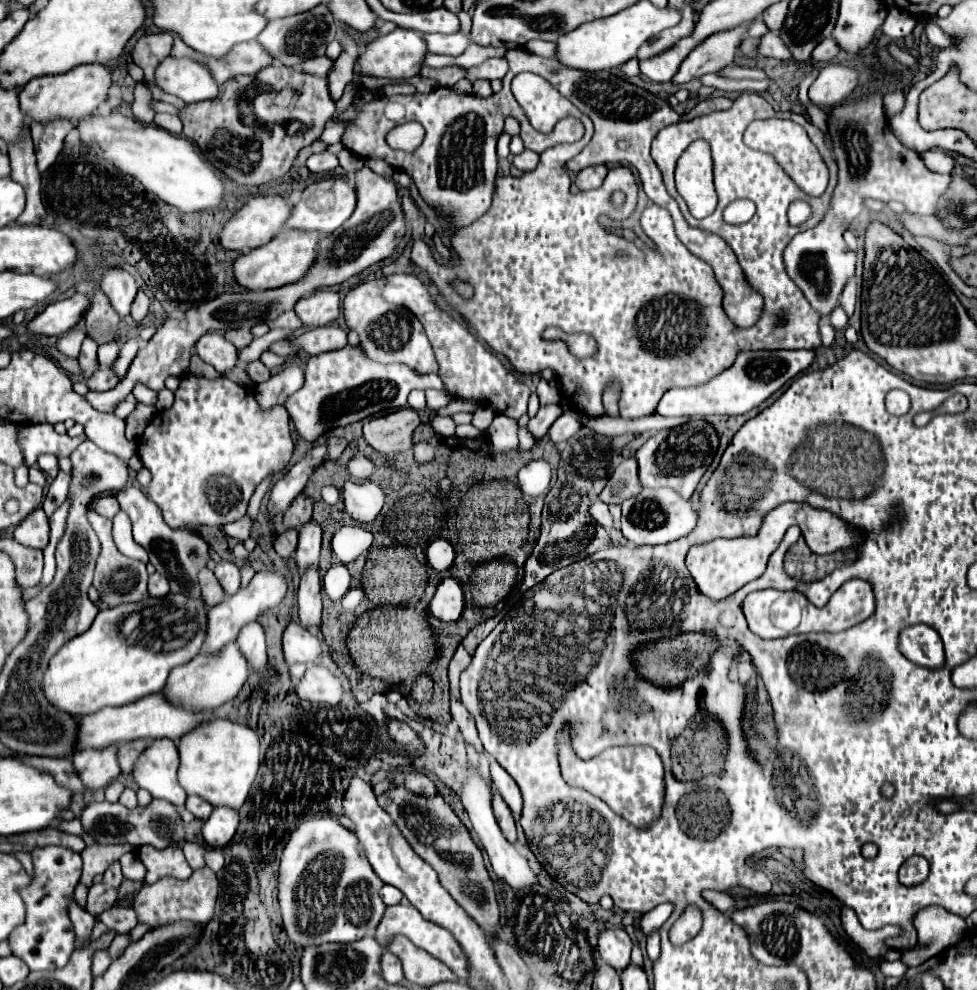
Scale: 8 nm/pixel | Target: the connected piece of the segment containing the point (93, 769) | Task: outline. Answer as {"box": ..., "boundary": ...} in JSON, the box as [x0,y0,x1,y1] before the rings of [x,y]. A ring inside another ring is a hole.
{"box":[72,747,120,791],"boundary":[[[116,747],[84,749],[72,757],[72,765],[88,791],[98,791],[120,775],[120,767],[116,763]]]}

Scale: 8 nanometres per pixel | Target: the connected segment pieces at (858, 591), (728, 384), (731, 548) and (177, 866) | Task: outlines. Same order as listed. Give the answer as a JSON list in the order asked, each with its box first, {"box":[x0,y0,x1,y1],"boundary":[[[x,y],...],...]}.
[{"box":[743,579,874,639],"boundary":[[[851,579],[848,583],[844,583],[832,595],[830,603],[822,609],[814,607],[802,593],[775,589],[754,591],[748,594],[743,602],[743,613],[748,627],[762,639],[778,639],[796,633],[840,633],[868,619],[872,611],[874,611],[872,587],[862,579]]]},{"box":[656,349,814,419],"boundary":[[[814,349],[796,351],[744,351],[734,361],[732,369],[726,369],[702,387],[692,389],[668,389],[658,403],[656,413],[664,417],[694,417],[702,419],[706,415],[742,415],[764,403],[772,393],[776,393],[786,381],[794,379],[798,373],[808,369],[814,361]]]},{"box":[686,503,864,599],"boundary":[[[782,503],[764,519],[764,525],[756,537],[714,539],[714,541],[696,545],[688,551],[686,567],[688,567],[690,575],[694,577],[698,589],[704,595],[708,595],[712,599],[728,597],[736,589],[740,589],[742,585],[754,581],[756,577],[760,577],[764,573],[766,563],[768,563],[766,559],[778,547],[784,531],[790,525],[798,525],[802,529],[802,535],[814,553],[830,553],[830,551],[838,551],[838,549],[846,549],[846,547],[856,547],[864,541],[864,535],[860,529],[852,527],[850,523],[846,523],[844,519],[834,515],[832,511],[814,509],[808,503]]]},{"box":[138,845,192,883],"boundary":[[[142,845],[138,849],[138,857],[148,869],[146,879],[144,879],[146,883],[156,883],[164,875],[172,875],[176,879],[188,879],[192,875],[192,869],[186,863],[186,857],[178,845],[172,845],[164,851],[160,851],[156,847]]]}]

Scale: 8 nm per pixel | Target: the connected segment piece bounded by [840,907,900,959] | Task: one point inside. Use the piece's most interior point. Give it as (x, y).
(872, 943)

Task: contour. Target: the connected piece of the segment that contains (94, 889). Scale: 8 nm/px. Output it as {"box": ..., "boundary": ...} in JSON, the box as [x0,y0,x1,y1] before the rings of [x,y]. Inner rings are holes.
{"box":[86,863,124,915],"boundary":[[[112,863],[106,873],[104,873],[104,879],[98,883],[98,885],[92,885],[90,887],[90,893],[88,893],[88,905],[86,909],[92,913],[92,915],[100,915],[102,911],[110,909],[112,905],[116,905],[118,901],[118,889],[120,889],[120,883],[122,883],[124,875],[120,871],[120,863]]]}

